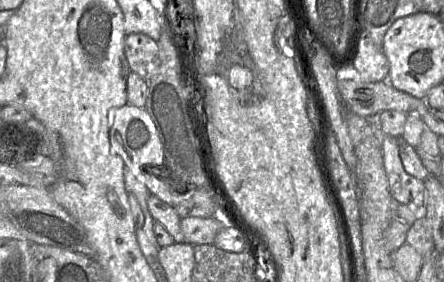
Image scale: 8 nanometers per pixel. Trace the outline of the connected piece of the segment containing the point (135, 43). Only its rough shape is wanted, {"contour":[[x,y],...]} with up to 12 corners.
{"contour":[[125,36],[130,71],[149,80],[160,65],[157,42]]}

